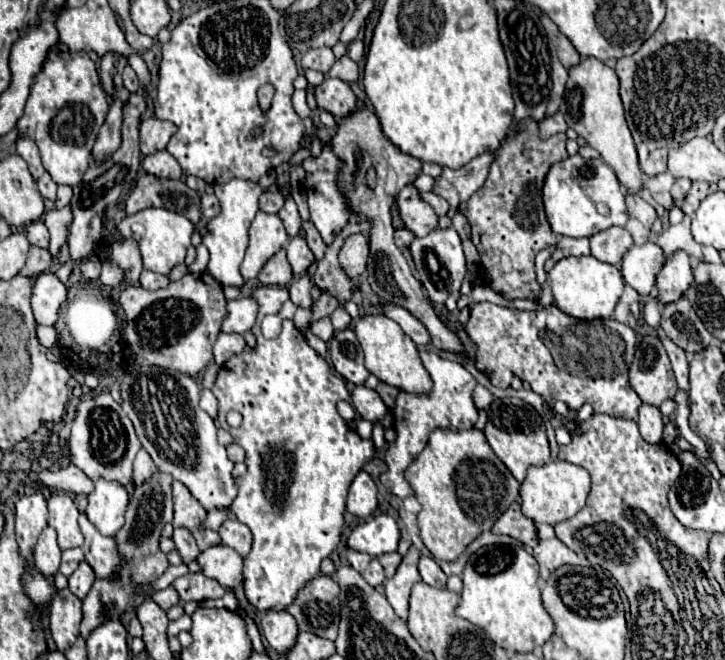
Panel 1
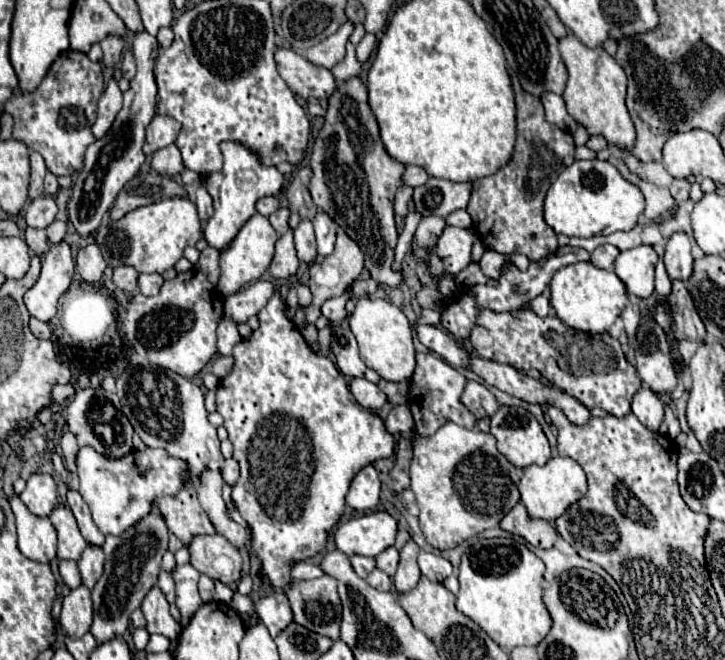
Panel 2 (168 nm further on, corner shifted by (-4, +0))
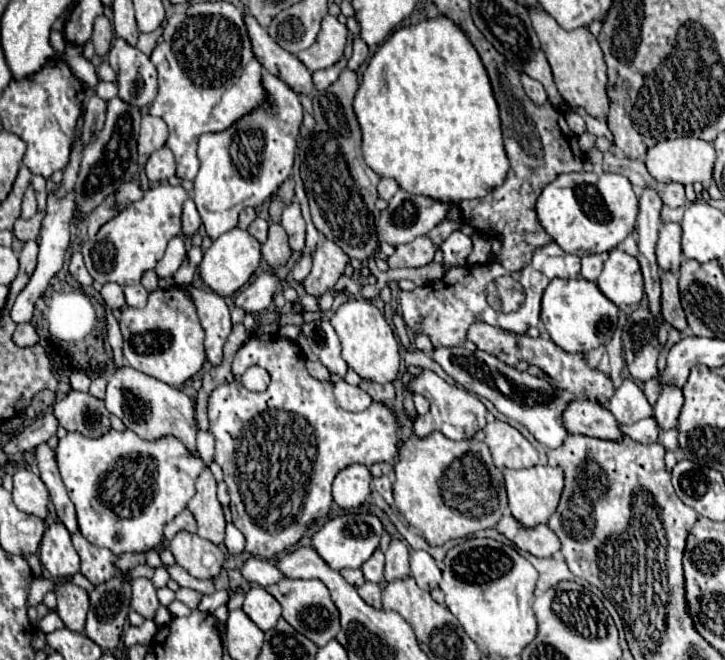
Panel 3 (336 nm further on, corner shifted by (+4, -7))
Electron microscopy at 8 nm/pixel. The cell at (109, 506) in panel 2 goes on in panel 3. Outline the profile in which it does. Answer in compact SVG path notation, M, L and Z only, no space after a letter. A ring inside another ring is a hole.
M108 429L104 437L84 437L82 433L66 433L58 439L56 463L60 477L68 489L68 497L76 505L80 533L96 547L106 547L112 553L146 553L158 549L164 541L164 525L182 513L194 497L194 483L206 469L202 459L194 455L180 439L168 435L156 441L144 441L130 429Z

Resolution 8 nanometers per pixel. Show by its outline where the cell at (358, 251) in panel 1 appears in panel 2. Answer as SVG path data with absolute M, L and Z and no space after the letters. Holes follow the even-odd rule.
M338 230L336 248L324 260L316 260L310 266L310 290L312 290L312 304L306 306L306 320L314 324L318 320L318 310L322 302L340 296L348 284L352 284L360 272L364 270L364 256L362 250L356 246L344 230Z

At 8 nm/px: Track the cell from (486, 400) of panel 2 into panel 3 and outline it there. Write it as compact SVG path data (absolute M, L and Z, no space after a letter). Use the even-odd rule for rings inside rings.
M422 369L422 373L416 377L414 383L410 383L408 389L412 393L422 393L430 401L430 411L426 415L420 415L414 423L414 433L418 437L426 437L432 431L440 431L442 435L446 435L452 441L464 441L464 439L472 439L474 433L484 429L484 425L486 425L484 403L476 395L468 393L466 389L446 383L430 369Z

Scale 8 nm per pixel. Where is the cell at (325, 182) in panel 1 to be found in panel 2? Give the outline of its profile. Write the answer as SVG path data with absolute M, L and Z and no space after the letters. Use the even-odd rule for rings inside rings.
M320 210L312 224L314 224L314 232L316 232L316 242L318 242L318 254L320 256L332 254L334 242L336 242L336 230L338 230L336 222Z

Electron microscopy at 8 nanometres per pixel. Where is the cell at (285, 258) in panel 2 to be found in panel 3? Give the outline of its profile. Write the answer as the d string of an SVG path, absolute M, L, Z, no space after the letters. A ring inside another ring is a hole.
M270 221L268 229L268 241L262 245L262 257L270 267L284 265L292 255L292 249L288 245L288 235L280 223Z

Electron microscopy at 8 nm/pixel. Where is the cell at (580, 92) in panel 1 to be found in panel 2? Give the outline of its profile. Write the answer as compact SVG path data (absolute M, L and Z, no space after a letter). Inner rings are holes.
M576 36L560 40L560 54L568 68L568 84L562 94L568 114L588 130L590 136L604 136L608 146L620 152L632 152L636 142L636 130L626 110L626 74L622 66L604 48L586 48Z

